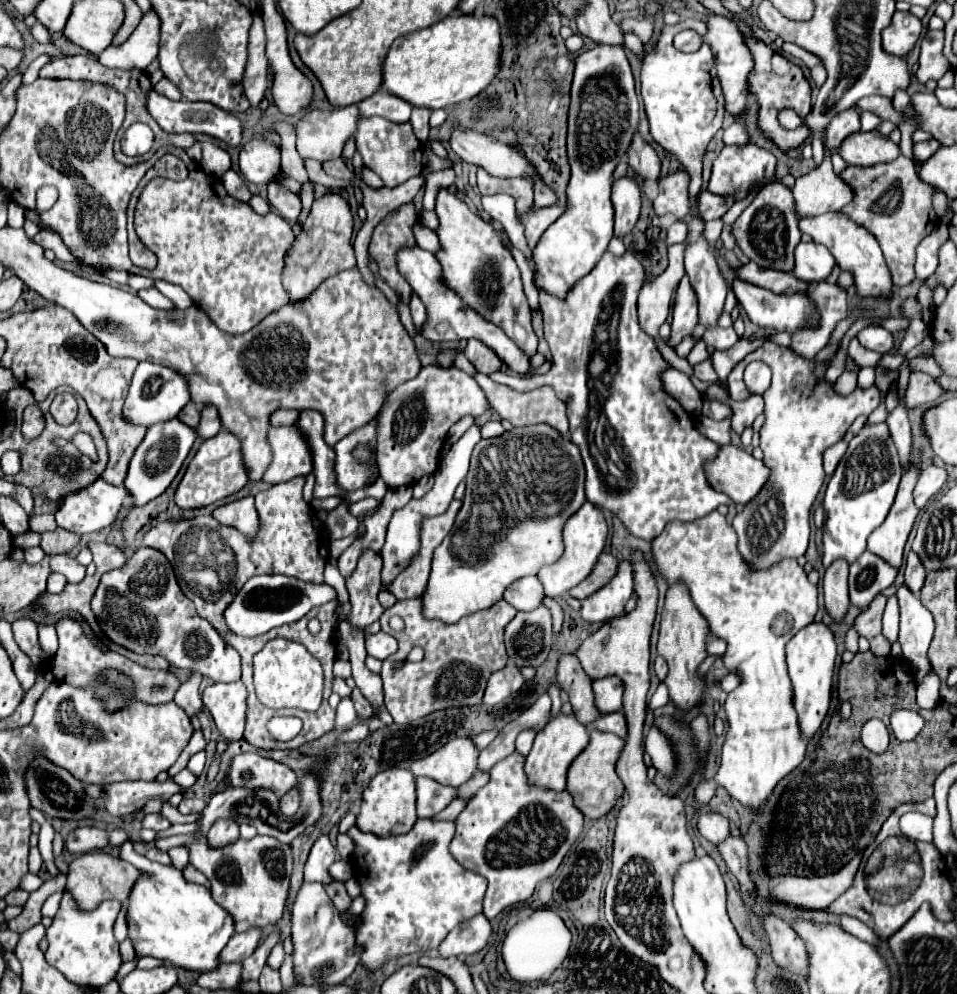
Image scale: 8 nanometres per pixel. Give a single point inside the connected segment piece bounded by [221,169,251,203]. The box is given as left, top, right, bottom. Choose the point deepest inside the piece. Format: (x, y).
(236, 187)

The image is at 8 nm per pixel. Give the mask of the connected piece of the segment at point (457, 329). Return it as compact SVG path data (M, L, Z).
M411 247L411 249L399 249L397 251L397 271L403 273L403 277L407 279L407 283L413 287L413 291L421 297L421 301L427 307L429 313L429 323L423 327L423 337L433 341L433 343L459 343L463 339L477 339L481 343L485 343L487 347L491 347L499 359L513 371L519 375L525 375L531 369L531 359L527 353L523 353L505 333L503 329L495 327L489 321L481 321L481 317L477 313L473 313L473 309L463 309L463 301L451 293L451 289L447 289L439 277L439 261L435 261L435 255L429 251L423 251L419 247Z

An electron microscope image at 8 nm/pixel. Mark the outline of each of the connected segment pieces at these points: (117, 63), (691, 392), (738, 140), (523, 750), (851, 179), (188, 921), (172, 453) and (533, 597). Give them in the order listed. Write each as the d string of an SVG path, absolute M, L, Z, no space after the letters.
M149 9L133 35L119 47L109 45L101 55L99 61L105 67L123 67L123 69L147 69L147 65L157 57L159 51L159 33L161 33L161 19L159 15Z
M669 367L661 373L661 381L663 381L663 389L675 397L683 409L687 409L687 413L691 413L693 417L701 417L701 393L693 387L691 379L677 371L675 367Z
M733 123L729 129L723 133L723 143L725 145L743 145L747 143L747 133L741 123Z
M532 730L522 731L515 742L515 750L523 756L527 756L532 748L536 733Z
M897 157L891 163L879 163L879 165L871 165L871 167L845 167L839 177L853 189L853 201L849 205L845 205L841 209L841 213L845 213L853 223L865 227L871 235L875 235L875 239L879 241L883 255L887 259L887 265L893 273L893 283L897 287L905 287L915 279L915 249L917 245L933 231L933 219L937 223L937 215L933 209L933 187L919 181L917 171L915 171L915 163L909 157Z
M123 843L119 859L141 871L133 885L127 907L129 939L135 947L135 957L145 955L165 959L175 967L185 967L197 973L211 971L219 965L219 953L233 935L233 921L227 911L215 905L211 893L195 883L185 881L183 873L173 865L161 865L139 855L131 843Z
M179 419L167 421L167 425L153 425L151 429L147 429L145 439L135 449L135 455L129 461L127 477L123 481L135 507L141 507L141 505L149 503L151 499L159 497L171 485L171 481L179 473L193 441L195 441L195 429L187 429L187 425L183 425Z
M523 577L517 579L507 591L503 593L503 599L513 605L517 611L531 611L541 605L545 593L543 587L539 585L537 577Z

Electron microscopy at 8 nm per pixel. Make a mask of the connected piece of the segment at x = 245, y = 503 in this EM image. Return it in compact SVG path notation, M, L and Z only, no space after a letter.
M245 497L245 499L231 501L227 505L221 505L213 511L213 517L223 525L239 529L247 537L253 537L259 529L259 515L257 515L253 497Z

